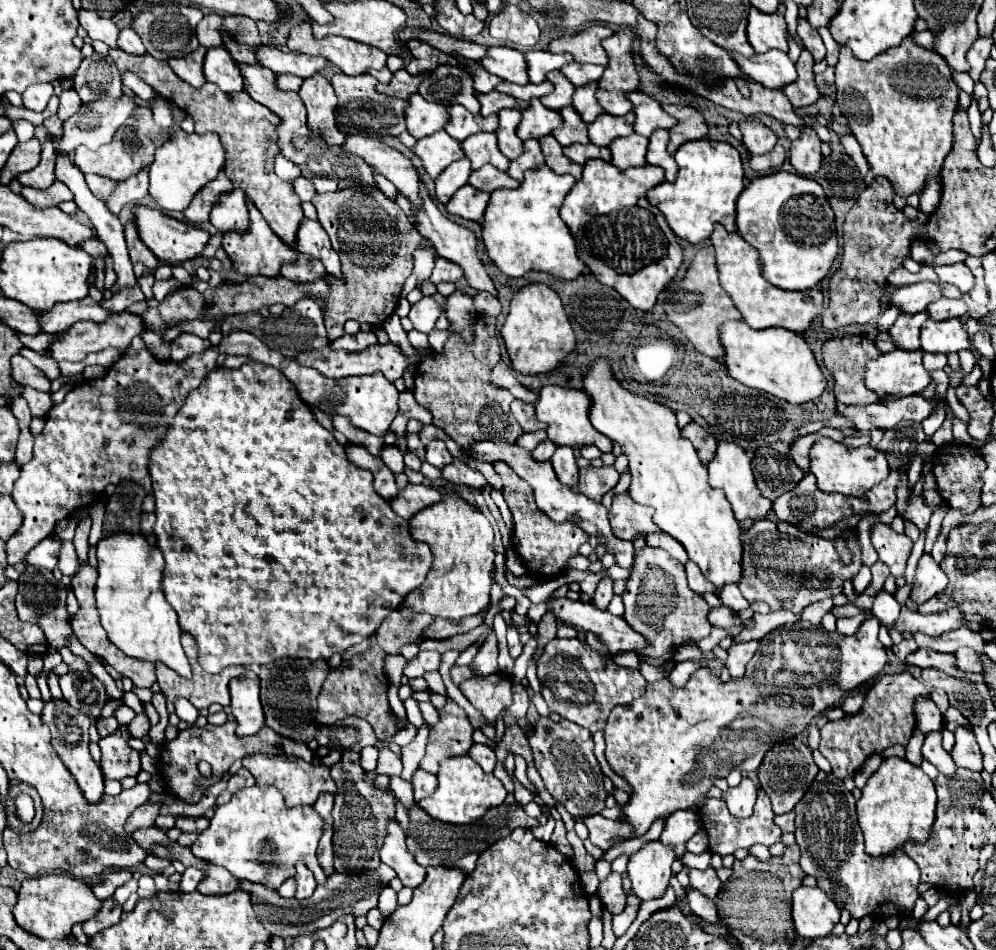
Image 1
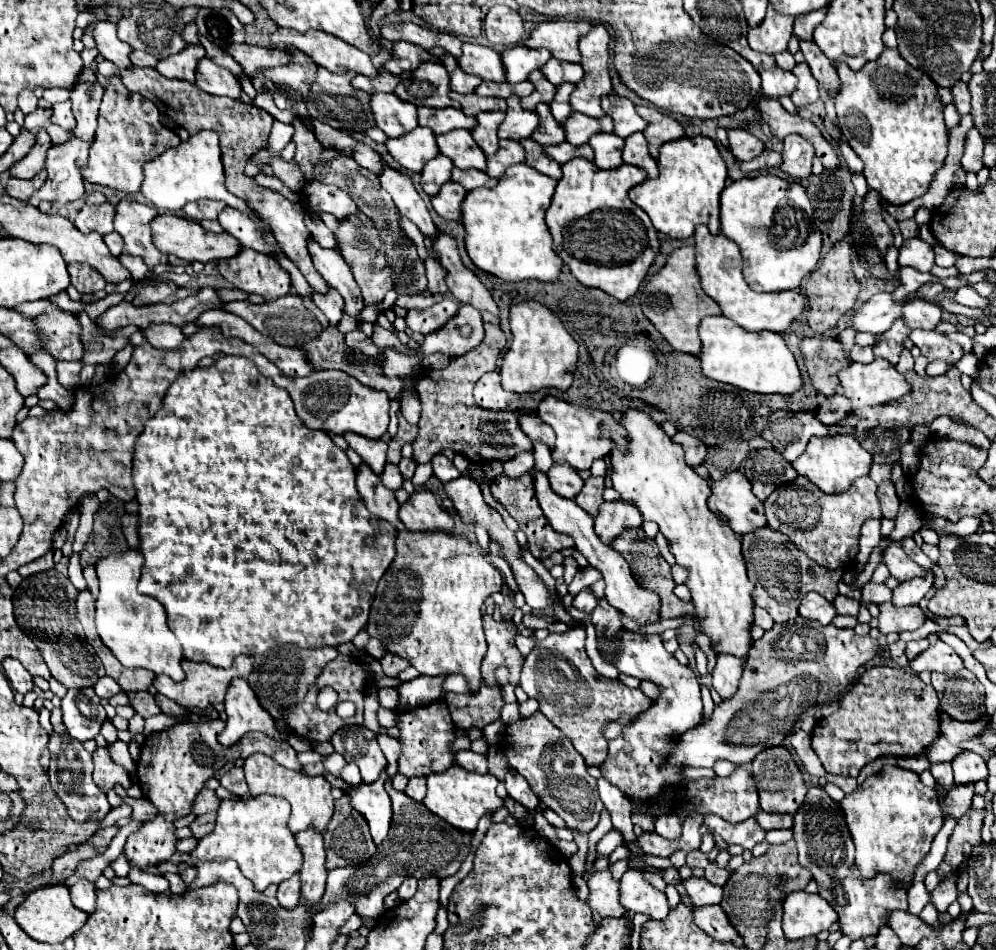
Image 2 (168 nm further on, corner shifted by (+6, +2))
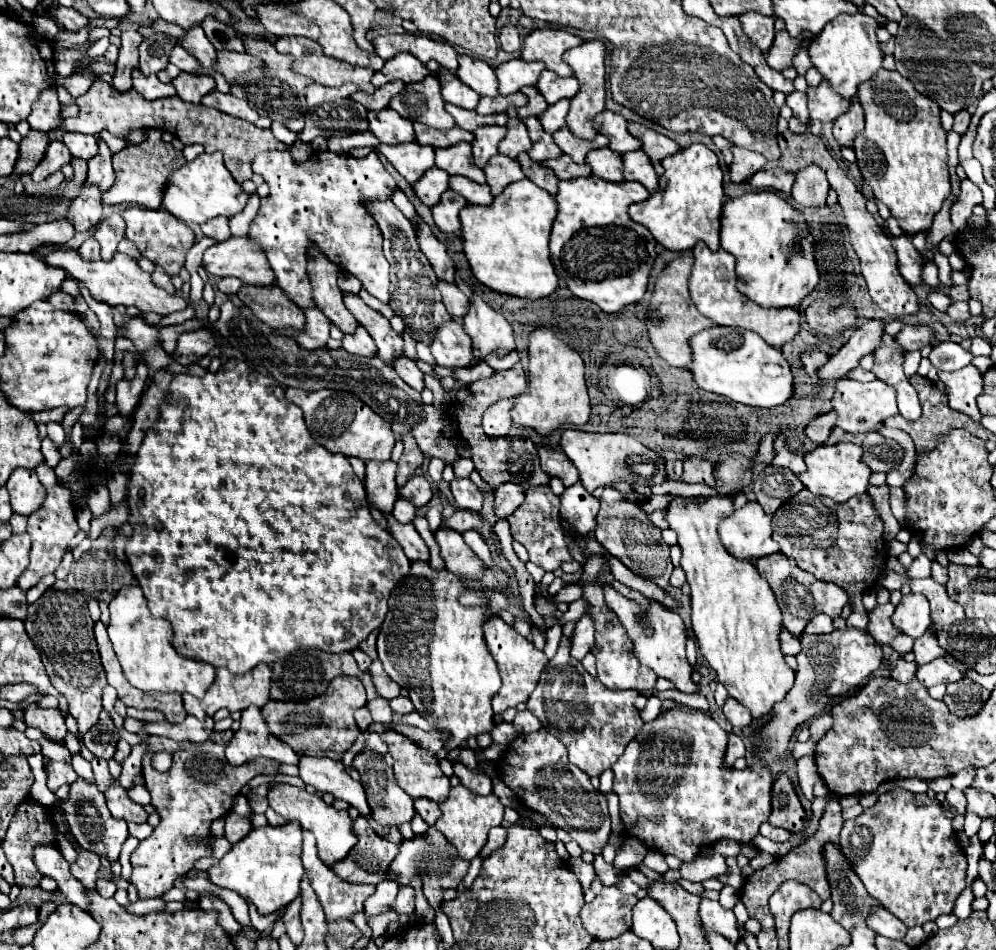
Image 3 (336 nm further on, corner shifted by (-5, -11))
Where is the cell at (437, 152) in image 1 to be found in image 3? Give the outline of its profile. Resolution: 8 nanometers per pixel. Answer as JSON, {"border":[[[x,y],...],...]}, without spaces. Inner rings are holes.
{"border":[[[417,142],[407,144],[379,144],[377,152],[383,154],[393,168],[409,182],[415,184],[429,168],[435,166],[435,150],[431,146],[421,146]]]}

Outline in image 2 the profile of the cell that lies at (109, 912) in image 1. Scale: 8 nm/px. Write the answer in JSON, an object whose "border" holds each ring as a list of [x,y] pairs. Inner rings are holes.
{"border":[[[80,879],[76,885],[70,887],[70,895],[72,895],[72,903],[84,913],[92,915],[92,911],[96,911],[96,885],[94,883]]]}

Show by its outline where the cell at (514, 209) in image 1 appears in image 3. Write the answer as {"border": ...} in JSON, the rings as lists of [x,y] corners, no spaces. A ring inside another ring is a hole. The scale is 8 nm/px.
{"border":[[[527,178],[509,184],[489,206],[467,204],[459,220],[463,252],[473,276],[495,292],[519,298],[545,298],[557,290],[559,278],[549,260],[549,232],[555,214],[555,198]]]}

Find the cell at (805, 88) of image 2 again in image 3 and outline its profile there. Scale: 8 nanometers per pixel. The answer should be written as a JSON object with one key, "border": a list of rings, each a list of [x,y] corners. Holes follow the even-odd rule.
{"border":[[[821,82],[817,88],[809,88],[809,112],[813,120],[819,122],[835,122],[839,114],[847,112],[851,108],[851,100],[839,98],[831,86]]]}

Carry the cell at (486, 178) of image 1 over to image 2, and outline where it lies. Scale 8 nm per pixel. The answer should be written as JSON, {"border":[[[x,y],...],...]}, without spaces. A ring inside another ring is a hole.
{"border":[[[454,169],[452,181],[466,187],[466,191],[472,191],[472,189],[478,189],[478,187],[496,187],[496,183],[498,183],[498,179],[492,179],[484,171],[476,171],[476,169],[466,169],[466,171]]]}

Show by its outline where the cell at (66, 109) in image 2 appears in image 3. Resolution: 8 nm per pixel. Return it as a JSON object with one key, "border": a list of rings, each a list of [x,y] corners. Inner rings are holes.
{"border":[[[65,132],[63,144],[69,148],[73,158],[81,160],[91,160],[97,154],[97,138],[89,134],[79,134],[79,132]]]}

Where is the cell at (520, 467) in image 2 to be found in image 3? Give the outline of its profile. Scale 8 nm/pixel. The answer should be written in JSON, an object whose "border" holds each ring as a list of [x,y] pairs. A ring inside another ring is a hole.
{"border":[[[501,484],[495,490],[495,516],[497,518],[507,518],[511,516],[511,512],[515,512],[515,508],[519,508],[519,504],[525,500],[523,488],[519,484]]]}

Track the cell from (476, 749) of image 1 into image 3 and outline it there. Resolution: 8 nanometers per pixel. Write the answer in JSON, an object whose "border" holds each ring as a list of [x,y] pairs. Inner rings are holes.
{"border":[[[457,762],[457,764],[453,766],[453,770],[455,770],[455,776],[459,778],[459,782],[461,782],[467,790],[477,792],[479,796],[487,796],[487,794],[493,792],[491,778],[489,778],[487,774],[475,774],[475,772],[471,772],[471,770],[469,770],[465,764],[461,764],[461,762]]]}

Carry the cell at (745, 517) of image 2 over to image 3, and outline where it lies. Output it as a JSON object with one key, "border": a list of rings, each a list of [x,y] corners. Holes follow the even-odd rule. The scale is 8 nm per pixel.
{"border":[[[747,502],[741,510],[735,510],[729,518],[725,518],[719,526],[719,536],[725,550],[739,560],[755,562],[763,556],[779,552],[779,544],[771,538],[771,516],[767,516],[757,502]]]}

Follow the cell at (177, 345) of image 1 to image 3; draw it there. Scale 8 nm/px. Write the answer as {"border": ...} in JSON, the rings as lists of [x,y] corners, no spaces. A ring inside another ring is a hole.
{"border":[[[139,316],[131,318],[125,326],[121,326],[119,334],[123,338],[129,338],[135,344],[135,348],[139,350],[139,354],[143,354],[151,346],[159,346],[159,340],[157,340],[159,330],[155,326],[145,324],[143,318],[139,318]]]}

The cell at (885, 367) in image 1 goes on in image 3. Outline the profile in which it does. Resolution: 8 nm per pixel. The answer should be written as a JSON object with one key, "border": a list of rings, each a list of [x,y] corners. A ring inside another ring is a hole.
{"border":[[[849,378],[839,380],[835,384],[831,404],[833,404],[833,410],[837,412],[837,426],[851,434],[877,430],[885,418],[895,416],[899,412],[897,402],[895,402],[895,390],[887,384],[883,384],[881,380],[873,380],[873,382],[865,382],[865,384],[849,380]]]}

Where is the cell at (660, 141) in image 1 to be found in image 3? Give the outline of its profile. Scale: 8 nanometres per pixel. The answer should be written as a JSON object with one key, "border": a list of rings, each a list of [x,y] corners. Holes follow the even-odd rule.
{"border":[[[643,150],[623,154],[623,166],[625,166],[625,170],[623,170],[625,180],[643,184],[651,194],[657,192],[659,178],[657,178],[657,174],[649,162],[649,156]]]}

